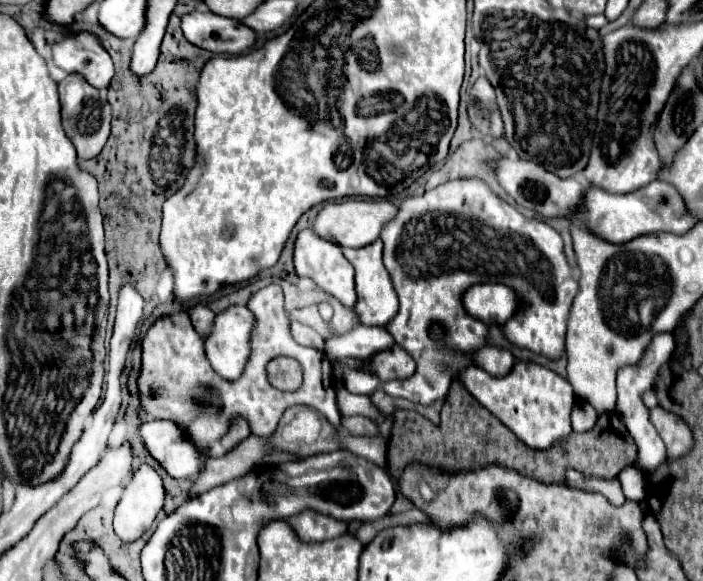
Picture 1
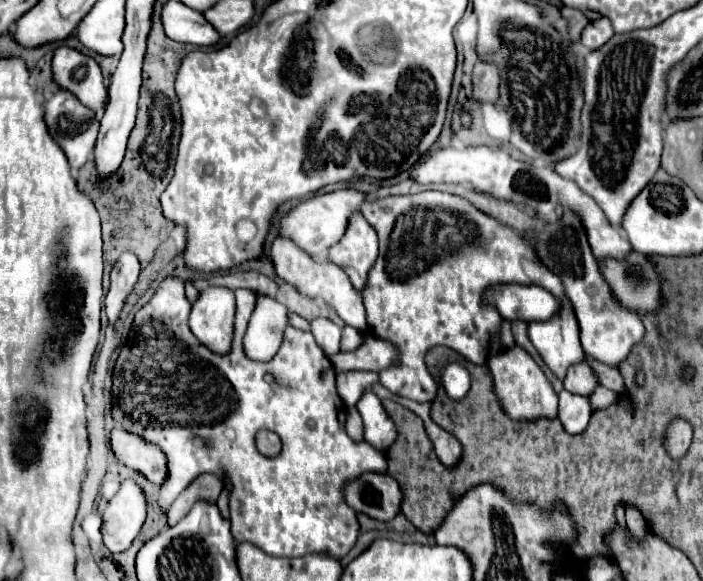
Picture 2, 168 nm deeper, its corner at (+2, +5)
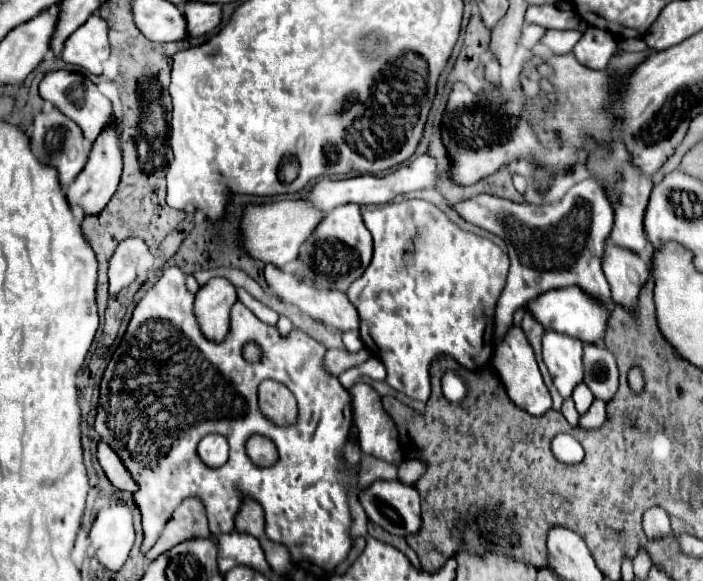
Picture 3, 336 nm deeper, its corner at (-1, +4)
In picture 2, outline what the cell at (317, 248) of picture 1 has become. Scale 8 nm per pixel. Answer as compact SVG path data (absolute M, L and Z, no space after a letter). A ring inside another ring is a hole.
M278 237L272 243L272 261L276 267L278 277L282 277L284 281L288 281L290 285L294 285L302 295L308 295L312 299L324 299L328 301L336 313L344 319L346 325L352 325L360 331L368 329L366 325L366 313L364 313L364 305L362 305L362 295L352 289L352 283L348 281L348 275L332 261L316 261L312 255L308 255L304 249L300 249L292 239L288 237Z

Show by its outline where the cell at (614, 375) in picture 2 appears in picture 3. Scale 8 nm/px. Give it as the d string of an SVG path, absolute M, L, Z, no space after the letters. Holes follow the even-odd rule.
M585 344L583 348L583 382L595 398L609 402L619 388L619 368L615 356L605 346Z

